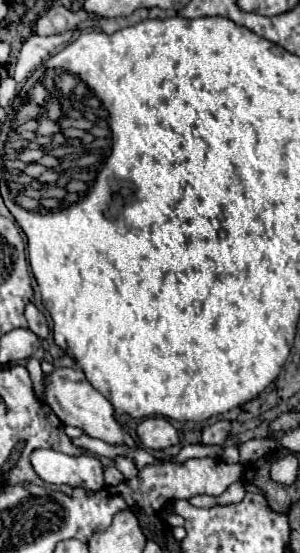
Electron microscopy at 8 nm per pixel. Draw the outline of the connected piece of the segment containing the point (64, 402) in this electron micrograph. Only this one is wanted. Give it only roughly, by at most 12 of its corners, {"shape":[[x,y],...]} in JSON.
{"shape":[[80,369],[44,375],[44,397],[64,425],[134,447],[112,403]]}

